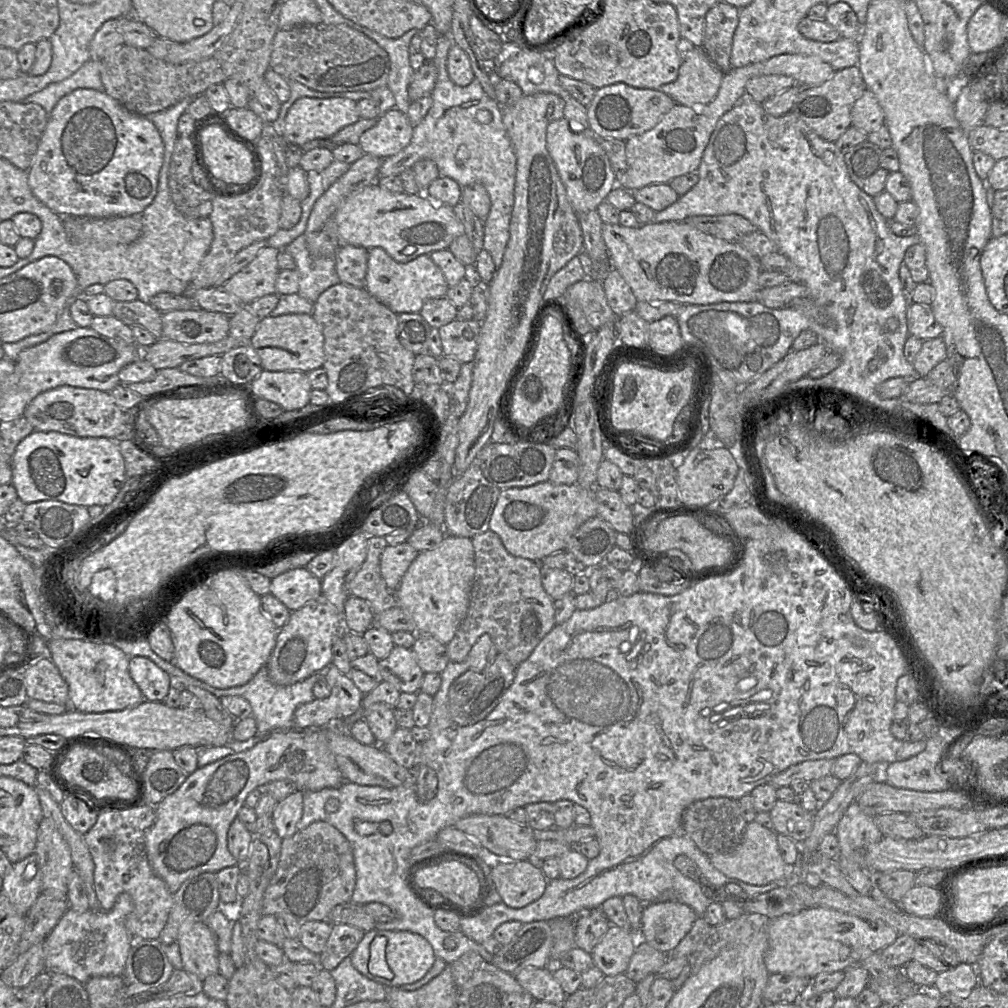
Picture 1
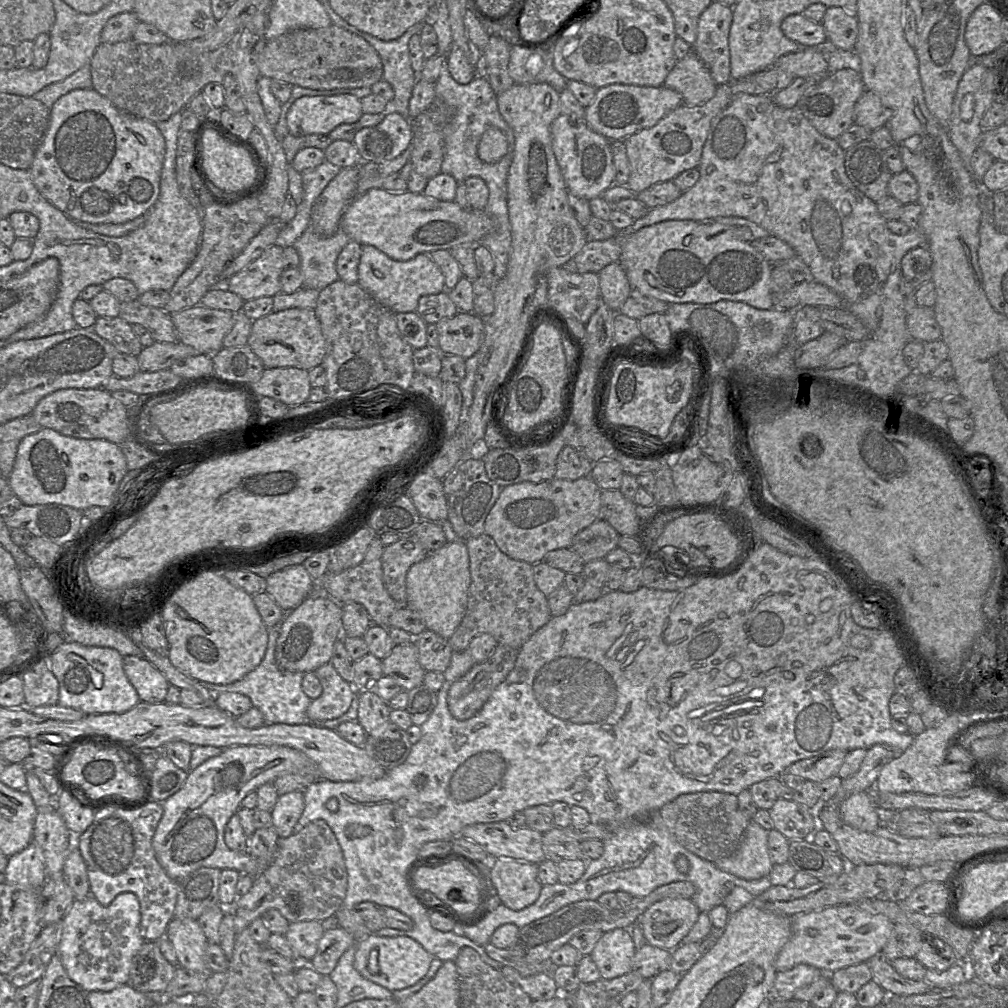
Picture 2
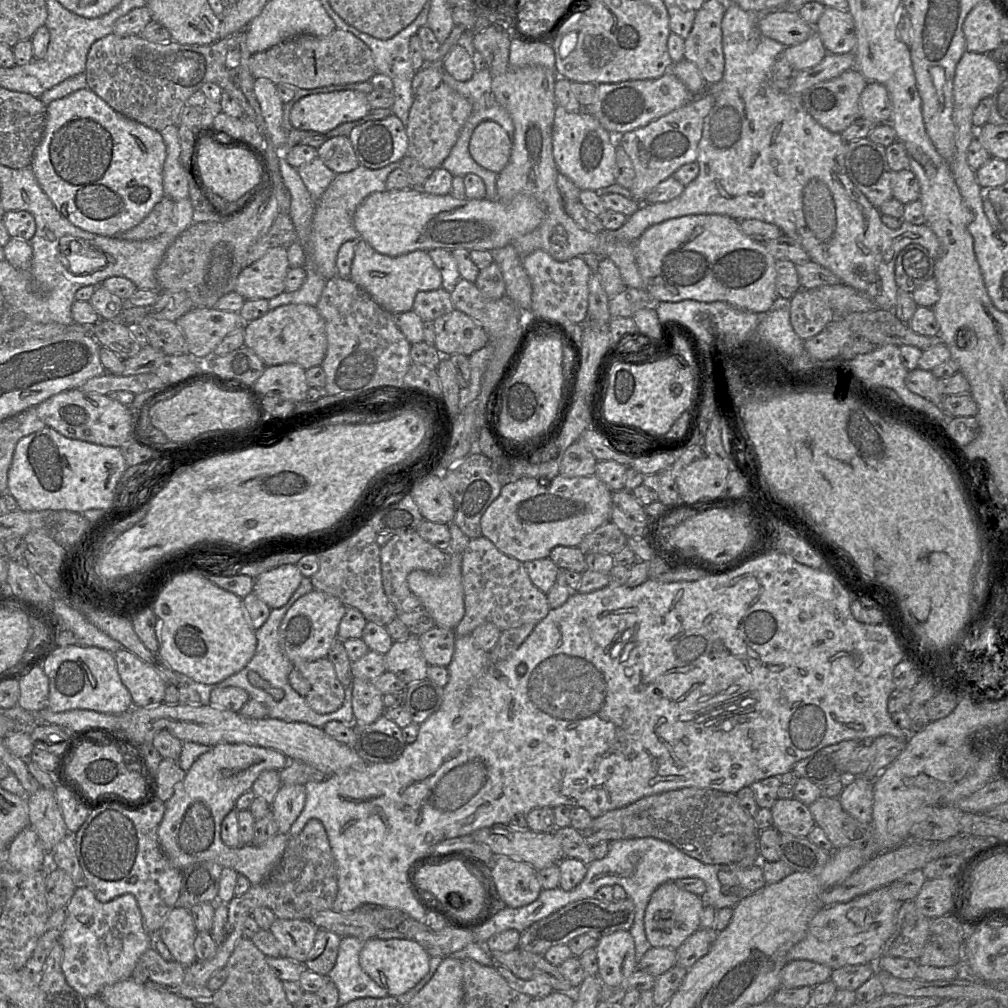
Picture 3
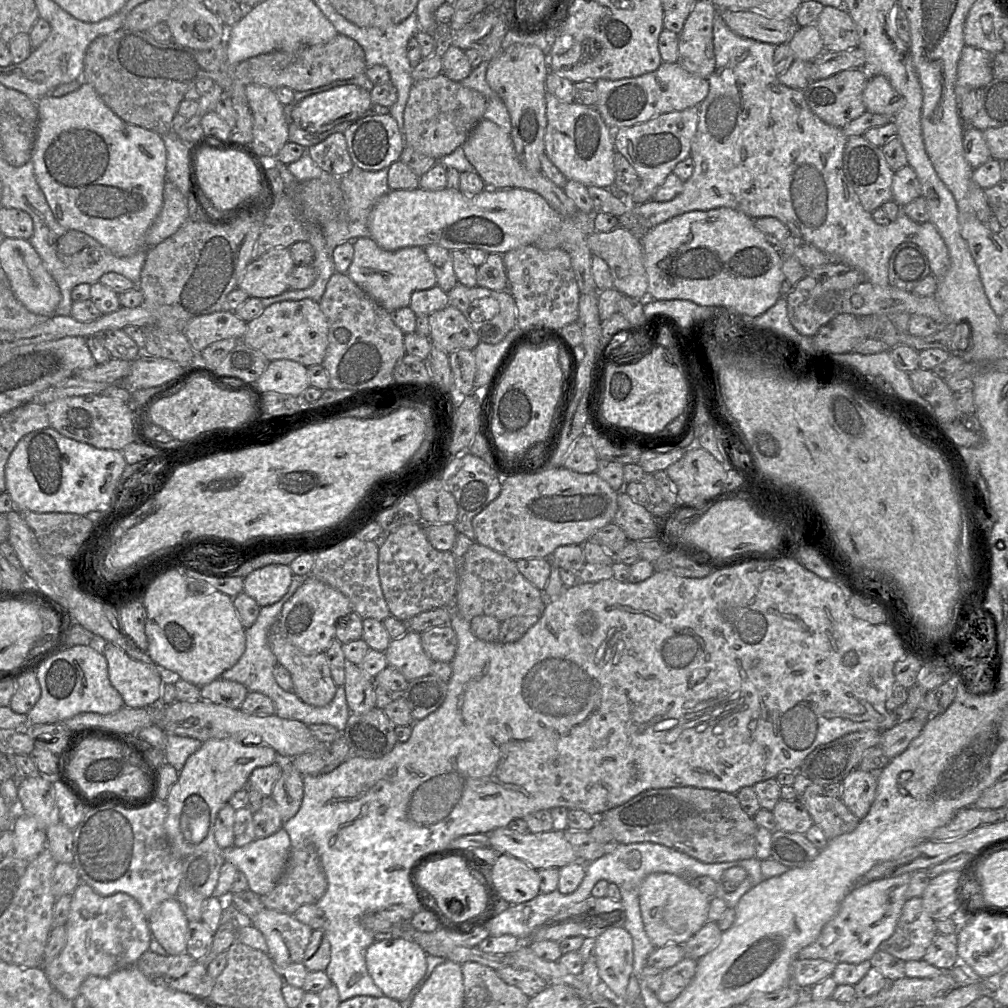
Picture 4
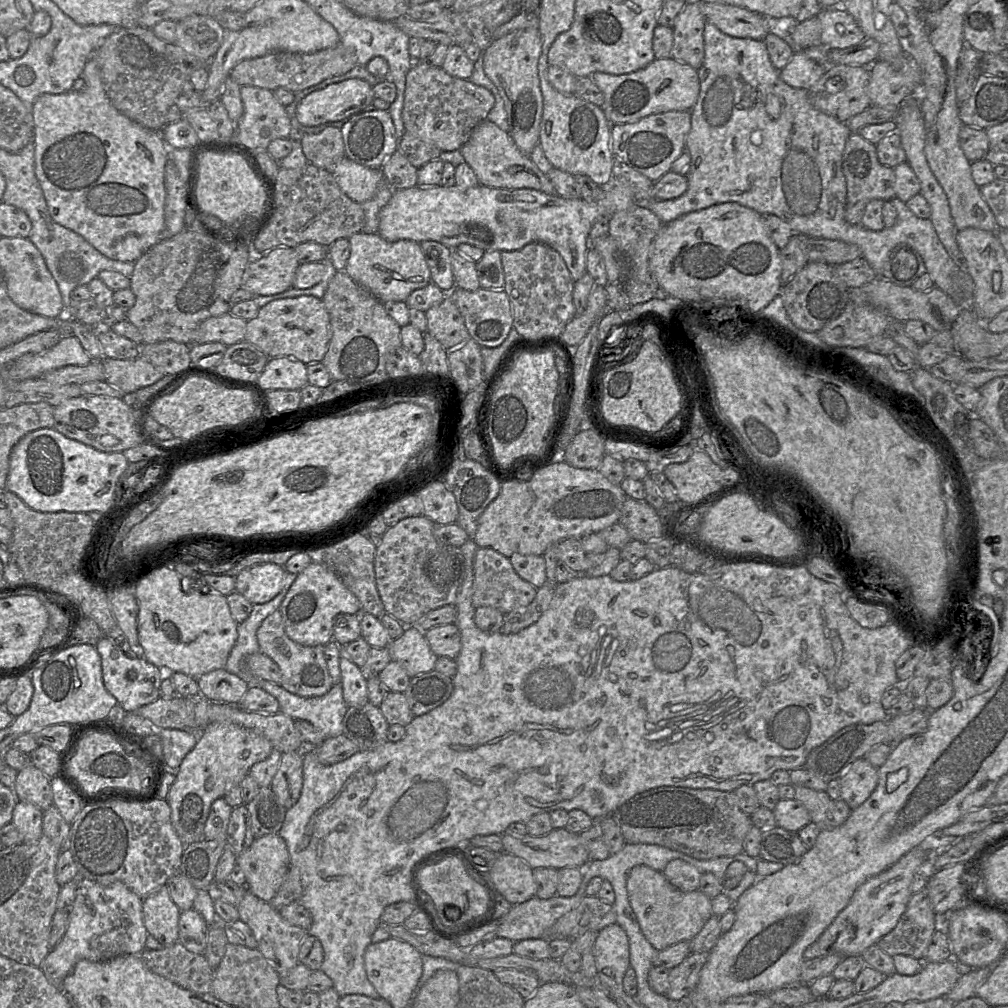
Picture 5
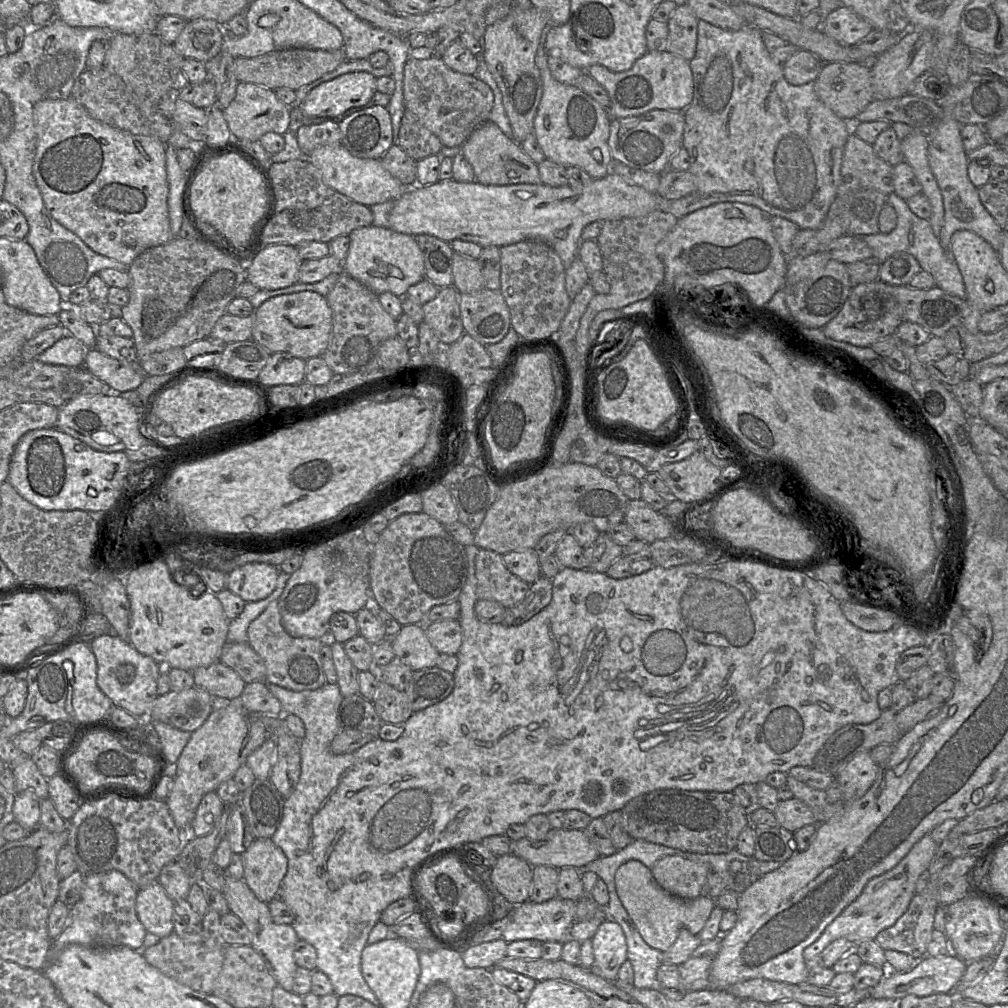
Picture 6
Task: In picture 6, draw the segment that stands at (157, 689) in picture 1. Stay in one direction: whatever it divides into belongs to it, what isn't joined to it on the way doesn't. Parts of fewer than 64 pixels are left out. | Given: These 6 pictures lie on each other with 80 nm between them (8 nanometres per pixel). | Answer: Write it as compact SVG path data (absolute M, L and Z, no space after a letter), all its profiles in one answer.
M101 635L90 643L97 661L97 685L111 699L114 706L121 707L136 717L146 718L157 694L160 676L158 662L137 651L129 641L119 636Z

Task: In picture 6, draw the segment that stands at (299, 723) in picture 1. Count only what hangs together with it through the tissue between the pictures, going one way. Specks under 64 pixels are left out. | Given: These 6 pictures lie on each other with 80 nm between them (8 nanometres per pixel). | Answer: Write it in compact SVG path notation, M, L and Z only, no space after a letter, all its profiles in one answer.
M278 600L272 601L247 630L248 643L266 666L266 683L294 691L315 690L327 683L321 661L322 640L293 637L283 627Z

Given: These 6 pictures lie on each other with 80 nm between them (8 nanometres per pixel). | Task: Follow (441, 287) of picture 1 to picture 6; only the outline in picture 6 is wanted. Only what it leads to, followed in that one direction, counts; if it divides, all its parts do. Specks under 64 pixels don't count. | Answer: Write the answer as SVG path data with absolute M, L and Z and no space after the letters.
M359 227L349 234L350 246L343 261L344 272L376 294L391 292L407 295L410 286L425 278L423 253L415 236L396 232L389 227Z

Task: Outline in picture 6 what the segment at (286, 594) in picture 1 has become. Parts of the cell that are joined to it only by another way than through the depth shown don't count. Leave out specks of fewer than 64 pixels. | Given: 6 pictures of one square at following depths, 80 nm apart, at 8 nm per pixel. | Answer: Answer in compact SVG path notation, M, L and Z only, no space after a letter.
M249 562L227 573L227 589L245 602L267 598L275 589L279 567L262 562Z

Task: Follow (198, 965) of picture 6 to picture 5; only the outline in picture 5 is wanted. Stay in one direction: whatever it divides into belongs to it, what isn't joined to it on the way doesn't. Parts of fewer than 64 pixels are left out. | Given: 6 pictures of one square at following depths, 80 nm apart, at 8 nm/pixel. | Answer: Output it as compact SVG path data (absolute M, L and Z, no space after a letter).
M176 942L160 950L144 949L140 957L154 974L186 990L212 994L215 971L204 954L190 952L180 942Z

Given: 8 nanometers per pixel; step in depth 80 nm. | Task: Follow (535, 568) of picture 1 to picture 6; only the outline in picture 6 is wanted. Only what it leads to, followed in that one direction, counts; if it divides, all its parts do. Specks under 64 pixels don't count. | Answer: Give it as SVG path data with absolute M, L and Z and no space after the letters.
M479 549L475 565L478 599L497 601L511 608L526 597L530 584L514 575L499 553Z

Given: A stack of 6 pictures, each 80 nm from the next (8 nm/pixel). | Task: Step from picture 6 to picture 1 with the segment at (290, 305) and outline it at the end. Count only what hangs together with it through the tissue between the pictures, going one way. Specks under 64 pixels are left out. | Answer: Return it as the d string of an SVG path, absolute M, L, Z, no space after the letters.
M284 314L276 317L267 316L260 320L250 345L258 354L263 370L310 372L320 368L325 362L324 337L309 314Z

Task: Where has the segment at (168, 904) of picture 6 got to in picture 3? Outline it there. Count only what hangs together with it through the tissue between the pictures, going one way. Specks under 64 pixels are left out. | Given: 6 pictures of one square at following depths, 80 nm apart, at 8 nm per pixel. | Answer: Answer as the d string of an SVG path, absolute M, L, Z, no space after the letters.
M176 906L157 932L174 960L183 966L192 965L196 959L194 941L198 931L188 909Z

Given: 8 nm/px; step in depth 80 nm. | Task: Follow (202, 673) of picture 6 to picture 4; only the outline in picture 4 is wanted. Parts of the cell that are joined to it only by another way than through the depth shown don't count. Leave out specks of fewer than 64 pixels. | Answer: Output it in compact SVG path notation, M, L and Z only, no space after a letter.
M221 677L200 688L202 699L231 708L239 708L249 692L242 683Z

